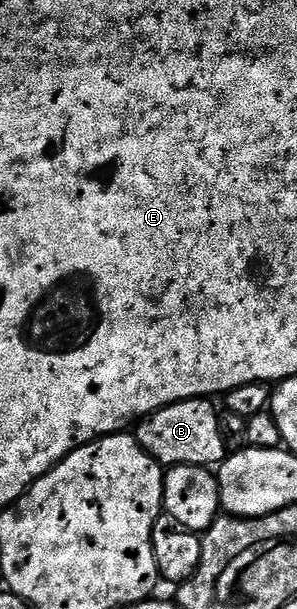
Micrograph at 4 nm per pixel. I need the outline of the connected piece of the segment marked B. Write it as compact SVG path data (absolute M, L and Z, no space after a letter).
M210 399L179 400L167 408L156 410L138 425L137 439L153 459L164 466L197 464L218 466L228 459L223 428Z

